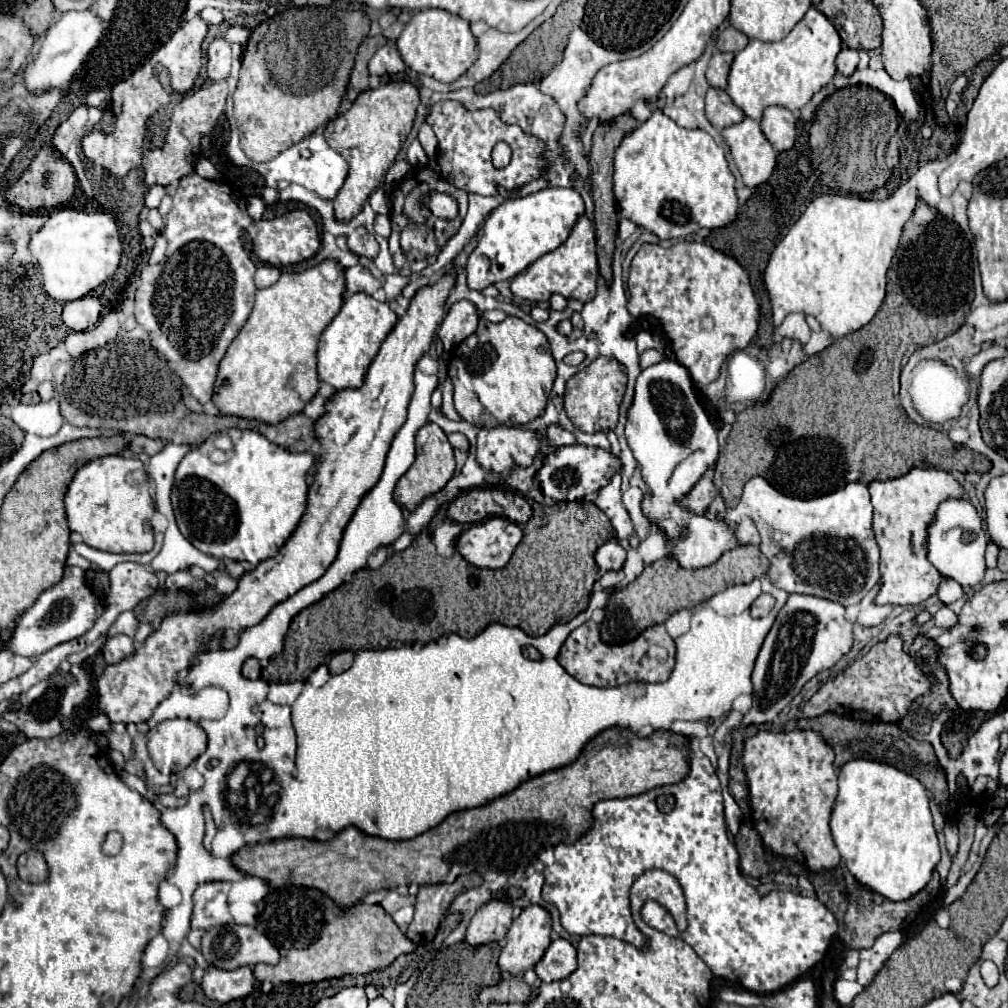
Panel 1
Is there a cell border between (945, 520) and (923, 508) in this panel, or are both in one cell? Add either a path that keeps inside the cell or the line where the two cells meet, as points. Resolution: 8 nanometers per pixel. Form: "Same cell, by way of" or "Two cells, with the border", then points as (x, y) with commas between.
Two cells, with the border (945, 578), (928, 559), (926, 545), (928, 529), (934, 522), (940, 503), (948, 499), (961, 499), (965, 497)

